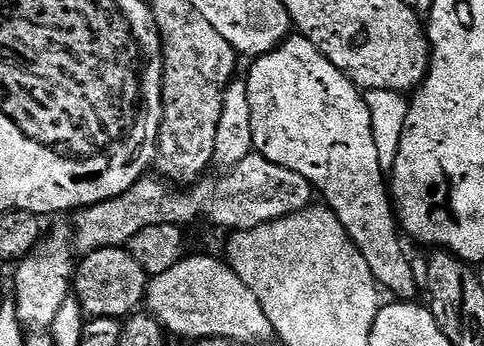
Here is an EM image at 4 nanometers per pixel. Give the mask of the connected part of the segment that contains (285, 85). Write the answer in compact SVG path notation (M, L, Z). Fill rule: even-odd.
M292 36L286 42L282 42L279 47L272 50L270 54L260 54L254 59L255 62L251 66L251 71L245 74L245 81L248 86L249 107L252 109L252 128L253 128L253 146L254 153L259 154L265 160L269 160L273 164L277 164L281 168L289 168L289 172L297 172L301 176L305 176L305 180L310 182L312 187L317 191L328 210L332 210L334 214L341 220L341 228L345 228L347 235L353 240L353 244L361 252L361 256L365 256L365 264L369 264L369 272L373 272L375 281L379 283L384 291L387 290L396 299L411 300L414 299L415 293L420 293L421 282L415 279L415 270L411 267L411 262L407 259L407 250L403 247L405 243L404 235L401 233L401 227L398 218L395 217L395 207L391 201L389 193L389 182L385 177L385 167L377 156L377 144L373 140L373 124L369 116L369 108L367 107L366 97L361 93L359 87L353 85L345 74L342 74L334 64L328 60L316 46L309 41L308 38L302 36Z

